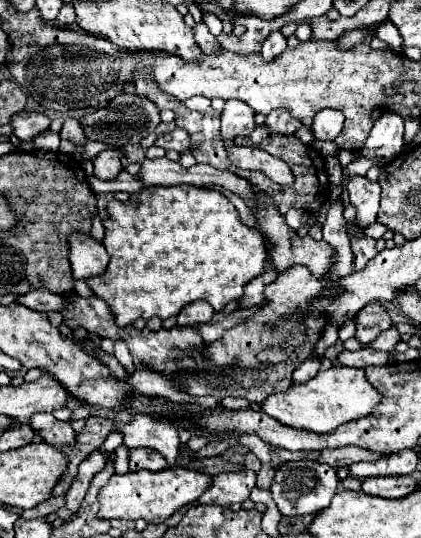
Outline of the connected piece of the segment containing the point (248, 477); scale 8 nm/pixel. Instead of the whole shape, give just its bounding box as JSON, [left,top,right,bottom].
[199,471,255,505]

